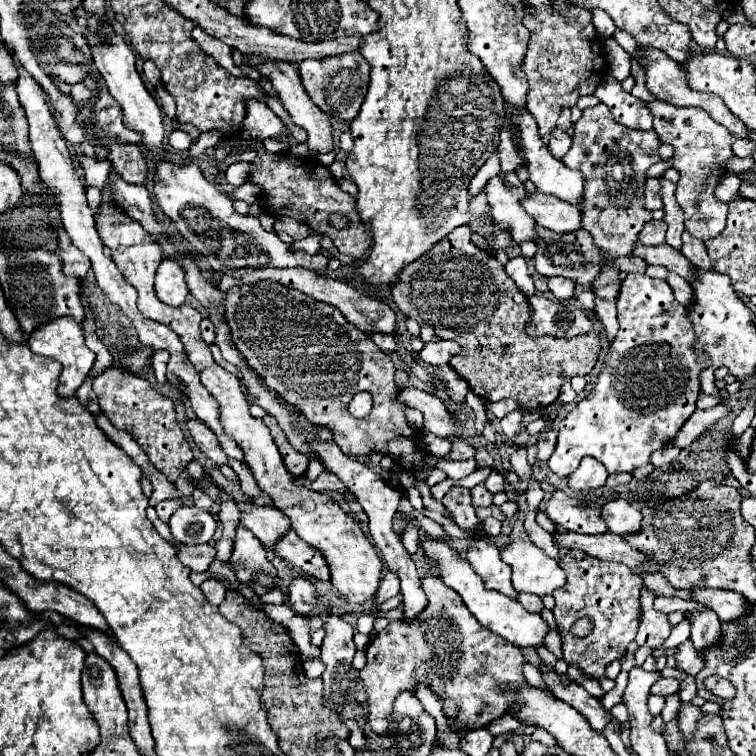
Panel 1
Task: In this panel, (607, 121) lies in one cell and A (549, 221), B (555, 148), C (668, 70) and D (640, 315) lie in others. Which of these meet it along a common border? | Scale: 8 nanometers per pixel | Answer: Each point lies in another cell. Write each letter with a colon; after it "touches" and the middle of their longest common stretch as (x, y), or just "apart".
A: touches (581, 219)
B: touches (569, 147)
C: apart
D: touches (616, 313)

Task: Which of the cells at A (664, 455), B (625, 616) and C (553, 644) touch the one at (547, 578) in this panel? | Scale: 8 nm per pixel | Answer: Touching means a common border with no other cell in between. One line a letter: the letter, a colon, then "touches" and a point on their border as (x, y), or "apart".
A: apart
B: touches (565, 578)
C: apart

